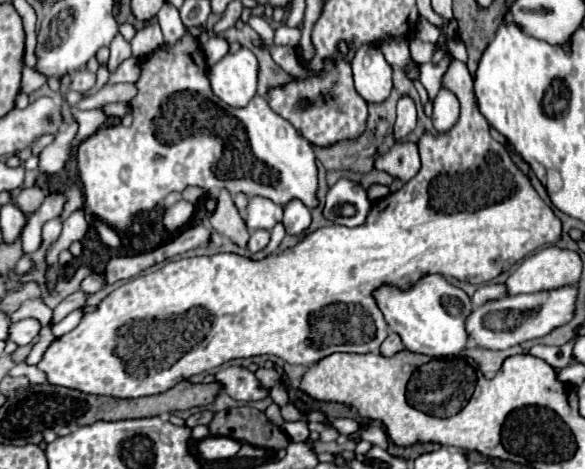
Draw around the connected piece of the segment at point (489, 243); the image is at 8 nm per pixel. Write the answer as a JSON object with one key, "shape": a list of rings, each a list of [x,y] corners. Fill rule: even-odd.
{"shape":[[[454,60],[452,66],[448,68],[446,76],[444,76],[444,84],[442,86],[448,88],[448,90],[454,90],[454,94],[458,96],[458,100],[460,100],[460,120],[448,132],[442,132],[442,134],[436,134],[436,136],[432,136],[430,132],[422,134],[422,138],[418,142],[418,150],[420,150],[420,158],[422,158],[420,172],[412,180],[408,180],[402,186],[402,190],[398,190],[394,194],[388,194],[386,198],[376,200],[374,206],[372,206],[372,212],[370,212],[370,218],[368,218],[366,226],[358,226],[358,228],[326,226],[326,228],[320,228],[316,232],[306,234],[292,250],[286,250],[286,252],[282,252],[278,256],[266,256],[260,262],[252,262],[252,260],[242,258],[242,256],[236,256],[236,254],[189,256],[188,253],[191,251],[189,250],[182,256],[176,256],[170,258],[170,260],[164,260],[160,264],[154,264],[154,266],[146,268],[139,276],[122,282],[120,288],[116,288],[114,292],[110,292],[100,302],[100,306],[94,312],[84,314],[82,316],[82,322],[70,334],[64,334],[62,338],[56,338],[50,344],[50,348],[46,350],[42,362],[38,364],[38,368],[46,374],[48,382],[54,384],[54,386],[72,388],[72,390],[80,390],[80,392],[86,392],[86,394],[114,396],[114,398],[142,398],[142,396],[152,396],[152,394],[166,392],[172,386],[176,386],[180,380],[186,380],[190,376],[202,374],[206,370],[214,370],[214,368],[218,368],[218,366],[222,366],[222,364],[226,364],[230,360],[236,360],[236,358],[250,358],[250,356],[260,356],[260,354],[274,354],[274,356],[278,356],[278,358],[282,358],[282,360],[286,360],[290,364],[302,364],[302,366],[308,366],[310,368],[310,366],[318,364],[322,358],[326,358],[326,356],[330,356],[334,352],[376,354],[378,348],[380,348],[380,344],[388,338],[388,324],[386,324],[382,312],[378,310],[378,306],[376,306],[376,302],[372,298],[372,290],[378,288],[380,284],[388,282],[388,284],[396,284],[400,288],[408,288],[412,282],[416,282],[420,276],[424,276],[428,272],[436,272],[436,274],[442,274],[442,276],[452,276],[452,278],[458,278],[458,280],[470,282],[470,284],[484,284],[484,282],[494,280],[498,274],[510,270],[516,262],[520,262],[524,256],[532,254],[534,250],[538,250],[542,246],[552,246],[552,244],[560,242],[560,238],[562,238],[562,222],[556,218],[556,214],[552,212],[552,208],[538,196],[538,192],[534,190],[534,186],[526,178],[526,174],[512,162],[512,158],[506,152],[506,148],[490,136],[488,122],[486,122],[486,118],[482,116],[482,112],[478,108],[478,100],[474,96],[474,82],[472,82],[472,76],[470,76],[466,64]],[[340,304],[350,306],[350,314],[346,314],[346,312],[338,314],[338,306]],[[314,312],[318,312],[316,332],[318,332],[318,340],[320,340],[318,344],[320,344],[320,348],[314,346],[314,342],[310,340],[310,324],[308,324],[308,318]]]}

